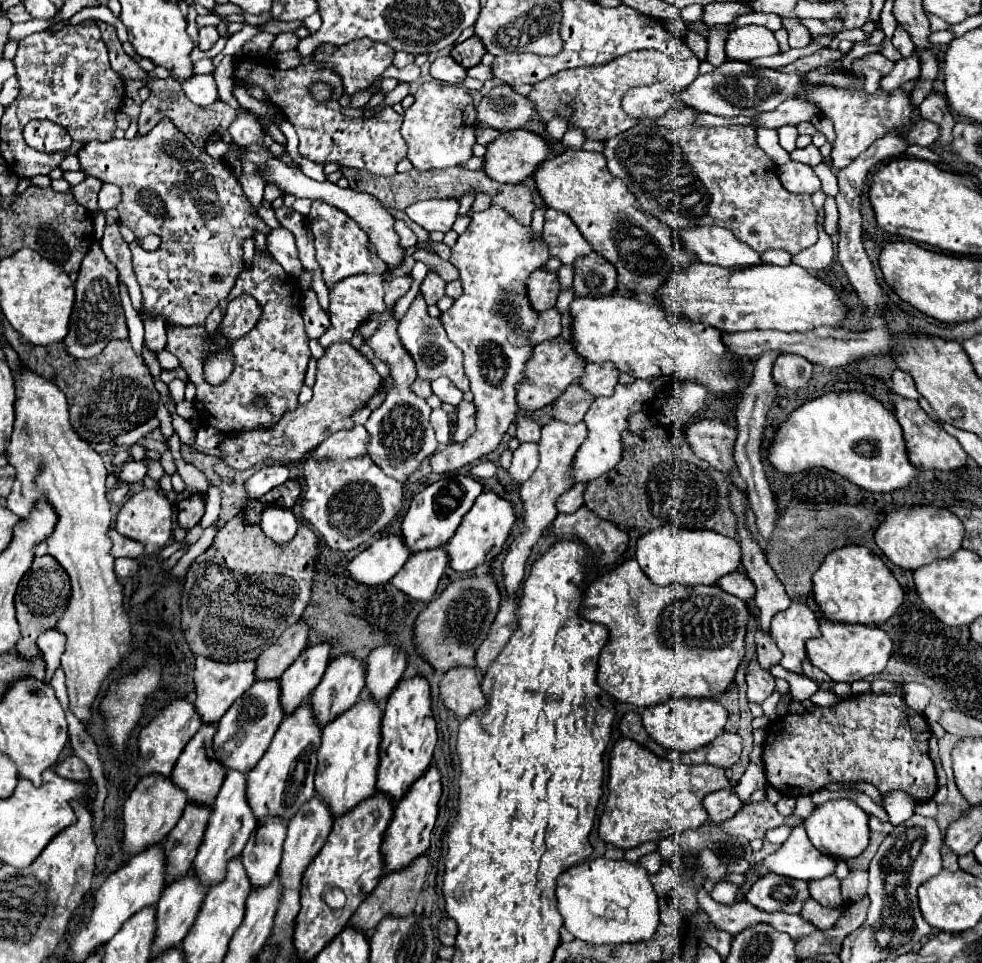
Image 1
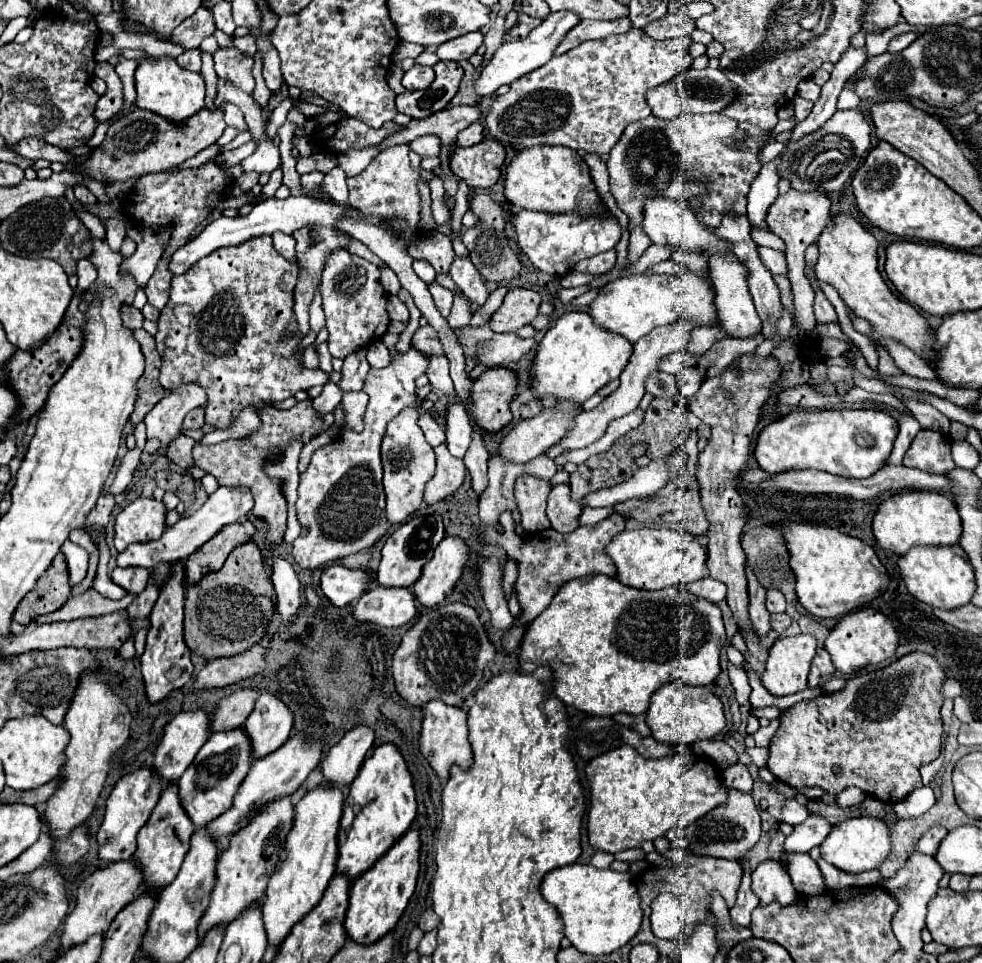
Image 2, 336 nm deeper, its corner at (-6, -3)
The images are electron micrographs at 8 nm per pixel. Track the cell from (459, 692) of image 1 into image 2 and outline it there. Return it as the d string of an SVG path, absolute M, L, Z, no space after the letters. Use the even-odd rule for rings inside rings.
M432 700L424 706L424 720L422 720L422 732L420 732L420 752L432 766L432 770L438 774L440 784L448 780L450 768L456 764L462 770L472 766L472 746L468 742L468 726L466 726L466 714L462 708L446 706L442 700Z

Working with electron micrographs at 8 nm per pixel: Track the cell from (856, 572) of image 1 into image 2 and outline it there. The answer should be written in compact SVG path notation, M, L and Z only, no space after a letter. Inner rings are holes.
M780 522L778 530L782 532L788 554L790 554L790 568L794 570L794 576L796 576L798 602L812 616L816 616L816 618L840 618L842 614L854 612L860 606L868 604L882 590L886 590L886 586L888 586L886 568L880 564L872 546L864 544L862 540L846 536L846 534L842 534L834 528L828 528L828 526L812 526L812 524L800 524L800 522Z

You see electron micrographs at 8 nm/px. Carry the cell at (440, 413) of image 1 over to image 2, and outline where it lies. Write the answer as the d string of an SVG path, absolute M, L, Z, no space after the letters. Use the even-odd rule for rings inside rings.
M420 412L420 418L418 418L418 426L422 426L422 432L424 432L424 438L426 442L436 448L438 444L444 442L444 430L434 422L434 418L426 412Z

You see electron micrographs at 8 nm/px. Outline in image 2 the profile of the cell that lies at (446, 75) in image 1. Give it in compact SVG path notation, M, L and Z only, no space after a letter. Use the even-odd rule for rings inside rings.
M414 64L410 70L404 72L402 76L402 86L406 86L406 90L424 90L430 86L430 82L434 80L434 70Z

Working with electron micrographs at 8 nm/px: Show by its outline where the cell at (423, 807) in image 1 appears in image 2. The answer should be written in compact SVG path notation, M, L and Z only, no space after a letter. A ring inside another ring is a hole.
M418 830L406 832L366 874L354 880L350 888L350 910L346 910L346 936L356 944L374 944L386 936L404 912L410 896L414 894L416 876L420 870L420 834Z

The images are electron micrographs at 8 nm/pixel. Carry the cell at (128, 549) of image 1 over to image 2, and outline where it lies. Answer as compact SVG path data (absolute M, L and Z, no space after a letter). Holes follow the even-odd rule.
M220 486L204 504L202 508L198 508L192 516L182 516L174 526L166 528L162 538L146 542L146 544L130 544L124 552L118 554L116 564L120 568L128 568L128 566L142 566L142 568L152 568L164 560L186 560L192 552L196 552L202 544L206 544L216 532L220 532L224 526L238 522L240 518L248 516L250 510L254 506L250 488L246 486L234 486L234 488L226 488Z

